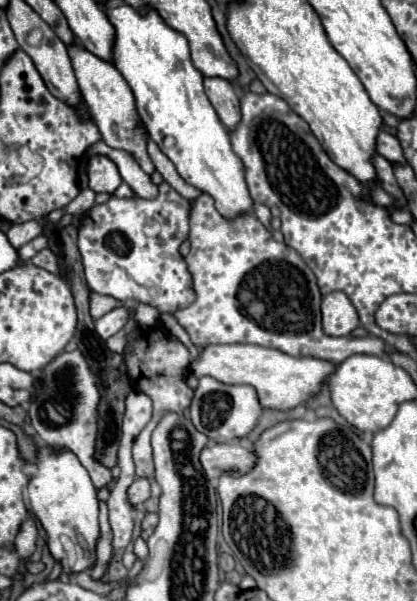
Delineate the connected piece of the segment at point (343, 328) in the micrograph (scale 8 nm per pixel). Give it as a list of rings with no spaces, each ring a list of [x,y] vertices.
[[[341,290],[323,296],[323,332],[327,336],[349,336],[359,326],[359,316],[347,294]]]

